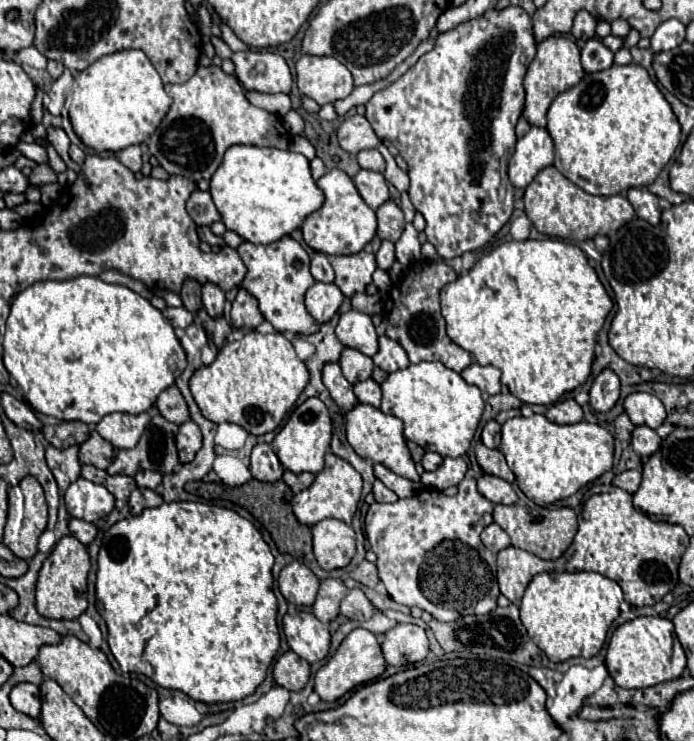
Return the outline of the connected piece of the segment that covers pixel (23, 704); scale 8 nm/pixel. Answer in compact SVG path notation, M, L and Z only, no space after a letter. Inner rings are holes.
M18 683L10 693L10 703L16 711L26 713L34 719L40 715L40 691L34 683Z

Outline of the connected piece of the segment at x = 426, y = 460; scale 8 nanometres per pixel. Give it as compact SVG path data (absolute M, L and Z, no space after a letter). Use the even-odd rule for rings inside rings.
M428 451L428 453L424 453L424 457L422 457L422 467L424 467L426 471L434 471L434 469L438 469L440 463L442 463L442 457L440 457L438 453Z

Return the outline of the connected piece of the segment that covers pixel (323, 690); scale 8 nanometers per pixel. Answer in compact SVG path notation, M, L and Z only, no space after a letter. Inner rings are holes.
M354 629L350 635L346 635L346 639L336 649L336 653L328 659L328 663L318 669L314 677L314 691L320 695L322 701L336 701L350 689L380 677L384 669L386 669L386 661L380 651L376 635L366 629Z

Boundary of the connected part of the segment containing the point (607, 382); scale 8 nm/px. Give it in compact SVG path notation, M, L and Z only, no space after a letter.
M604 369L592 383L590 405L596 411L610 411L620 397L620 379L612 369Z

